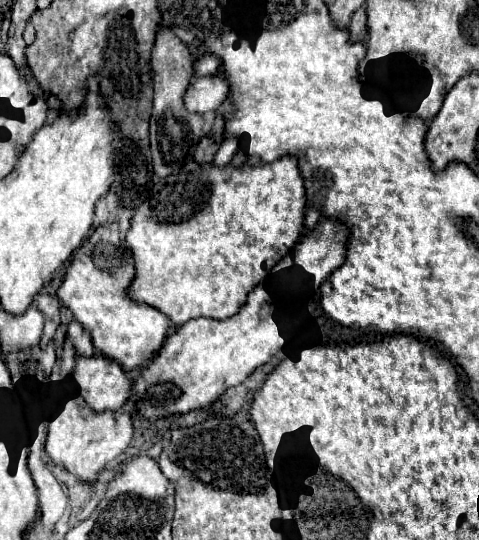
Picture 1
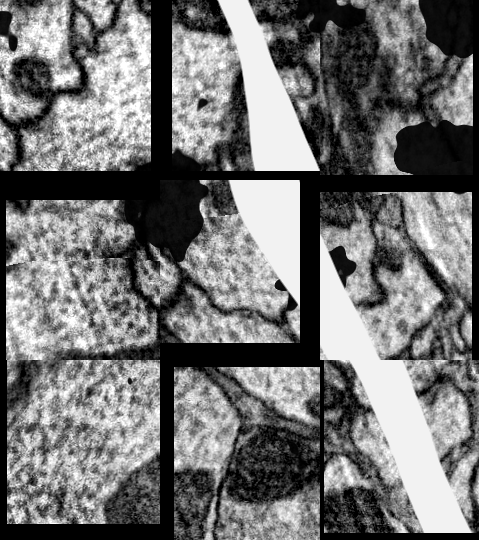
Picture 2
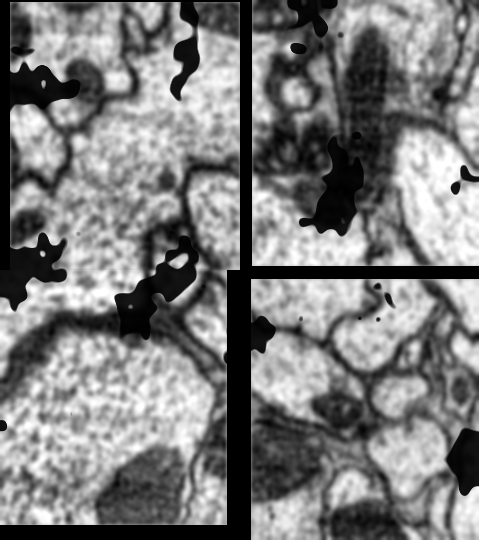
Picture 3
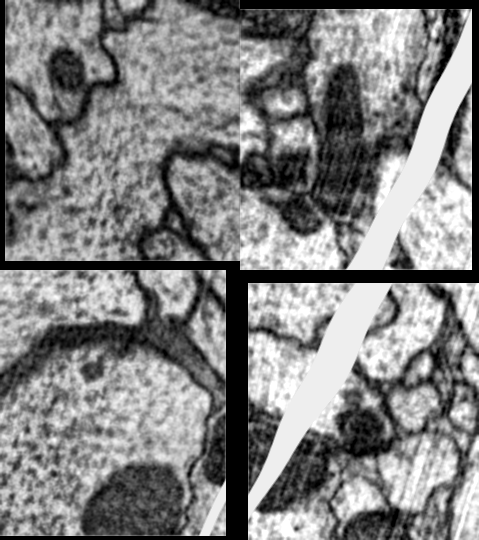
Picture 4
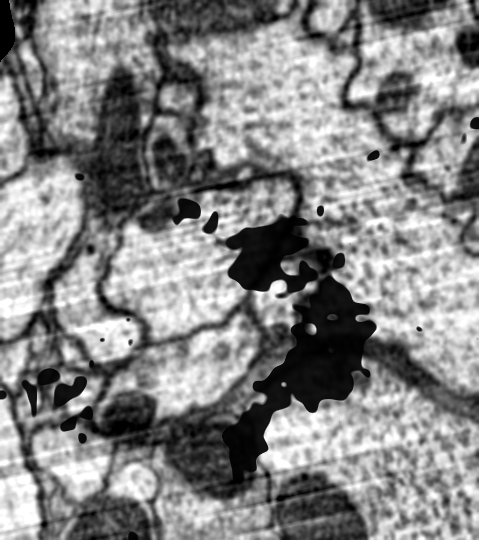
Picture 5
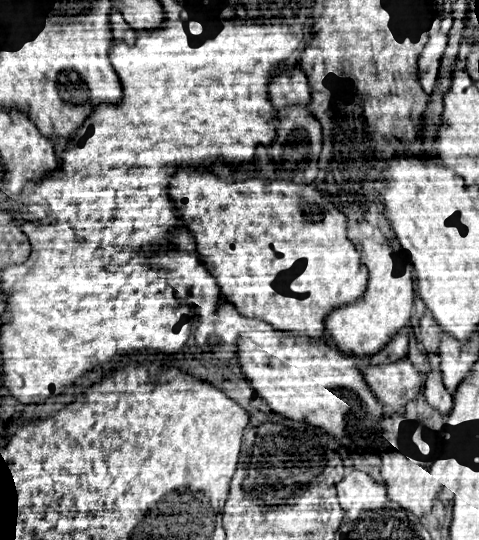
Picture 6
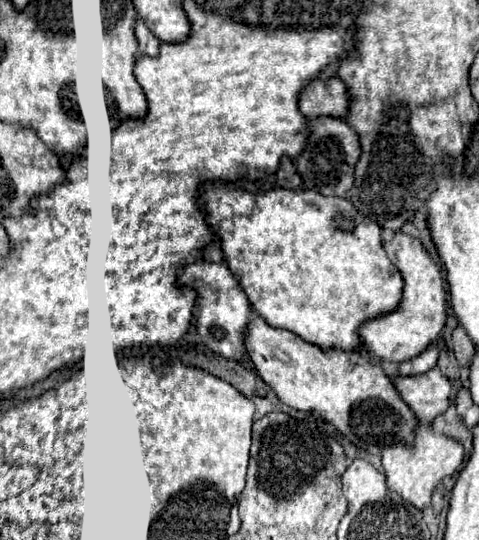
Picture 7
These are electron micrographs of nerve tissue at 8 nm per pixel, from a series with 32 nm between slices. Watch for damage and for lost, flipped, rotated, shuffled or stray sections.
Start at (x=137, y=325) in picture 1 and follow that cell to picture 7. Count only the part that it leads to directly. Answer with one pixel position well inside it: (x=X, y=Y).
(x=400, y=337)

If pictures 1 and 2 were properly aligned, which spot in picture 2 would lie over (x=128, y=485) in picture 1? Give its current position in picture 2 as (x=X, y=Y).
(x=353, y=482)

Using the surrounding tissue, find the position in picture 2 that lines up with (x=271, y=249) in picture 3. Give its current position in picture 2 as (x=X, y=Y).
(x=220, y=249)

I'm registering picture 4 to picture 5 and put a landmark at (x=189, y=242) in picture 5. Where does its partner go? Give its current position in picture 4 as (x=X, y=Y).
(x=269, y=244)

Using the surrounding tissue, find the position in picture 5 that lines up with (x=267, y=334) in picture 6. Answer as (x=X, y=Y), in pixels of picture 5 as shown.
(x=197, y=343)

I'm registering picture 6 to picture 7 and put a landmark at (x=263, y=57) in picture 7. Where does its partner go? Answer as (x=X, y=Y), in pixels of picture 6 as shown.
(x=239, y=48)

